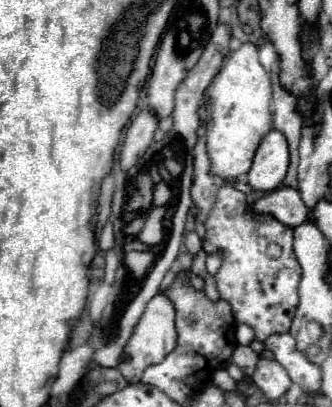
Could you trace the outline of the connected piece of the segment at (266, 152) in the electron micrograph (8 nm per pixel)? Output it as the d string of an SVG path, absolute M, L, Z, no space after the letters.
M271 130L259 144L253 166L247 174L249 184L255 190L269 192L281 186L289 166L289 150L285 136L279 130Z

